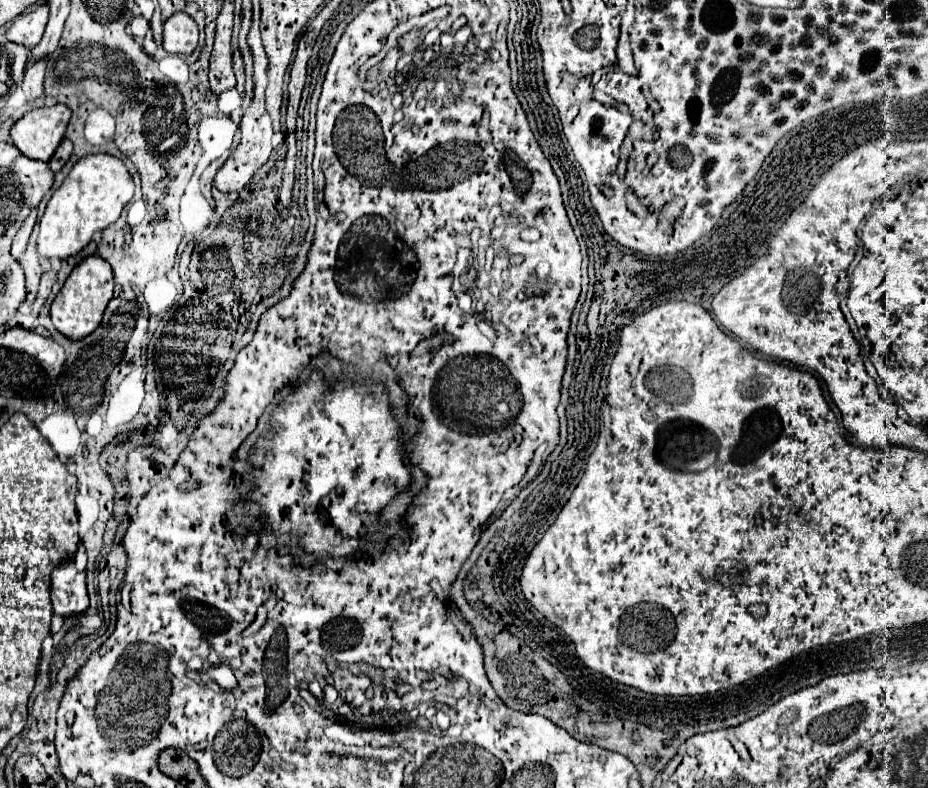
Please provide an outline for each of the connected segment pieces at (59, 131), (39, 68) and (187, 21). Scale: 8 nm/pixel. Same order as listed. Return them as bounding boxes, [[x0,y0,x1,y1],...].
[[11,102,71,162],[21,56,47,102],[163,12,197,54]]

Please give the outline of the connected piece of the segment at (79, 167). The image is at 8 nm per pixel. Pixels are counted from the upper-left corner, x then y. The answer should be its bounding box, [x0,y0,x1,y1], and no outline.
[37,154,133,258]

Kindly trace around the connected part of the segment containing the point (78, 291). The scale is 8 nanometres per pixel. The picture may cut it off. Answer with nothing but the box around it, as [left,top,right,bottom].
[51,254,113,340]

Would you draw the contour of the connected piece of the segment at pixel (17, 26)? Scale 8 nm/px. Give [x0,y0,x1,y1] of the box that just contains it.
[7,2,49,48]

